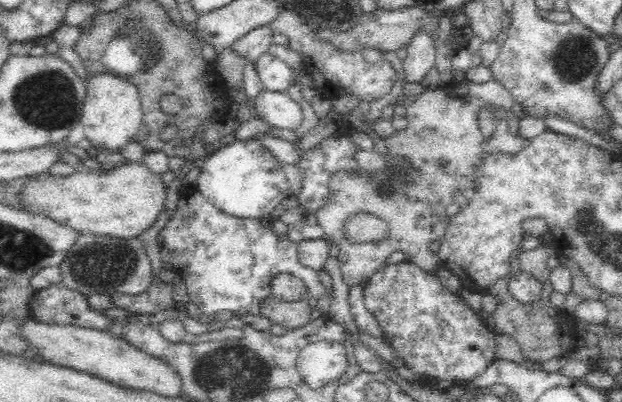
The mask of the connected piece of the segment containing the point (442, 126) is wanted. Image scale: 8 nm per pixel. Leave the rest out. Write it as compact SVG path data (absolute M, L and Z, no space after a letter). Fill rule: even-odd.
M453 70L451 74L443 74L443 80L439 82L437 88L427 88L421 96L413 96L403 100L405 104L405 120L407 126L403 130L393 132L391 136L381 136L385 140L385 148L387 154L383 156L385 168L377 170L377 172L335 172L335 176L329 178L329 196L325 206L321 206L315 214L317 214L317 224L325 230L325 238L333 240L339 246L339 262L341 262L341 270L343 270L343 280L347 284L347 288L355 288L355 286L365 286L367 280L387 264L389 256L393 252L405 252L409 256L411 264L417 264L419 268L427 270L427 272L435 272L435 268L441 266L439 256L431 254L431 244L439 244L445 238L445 232L451 224L451 218L447 214L447 208L455 202L455 194L473 194L479 188L479 178L481 178L481 166L487 158L491 156L507 156L507 158L515 158L519 156L519 152L523 148L527 148L531 144L531 140L523 140L523 138L513 138L509 134L509 116L505 112L495 110L493 106L485 104L483 98L475 98L469 90L469 80L465 76L455 76L457 70ZM481 108L491 110L491 114L497 118L497 128L495 134L491 136L491 140L485 140L485 136L479 132L477 126L477 112ZM355 214L373 214L381 220L385 220L385 224L389 226L389 238L387 240L379 240L375 244L349 244L345 240L345 222L355 216Z

